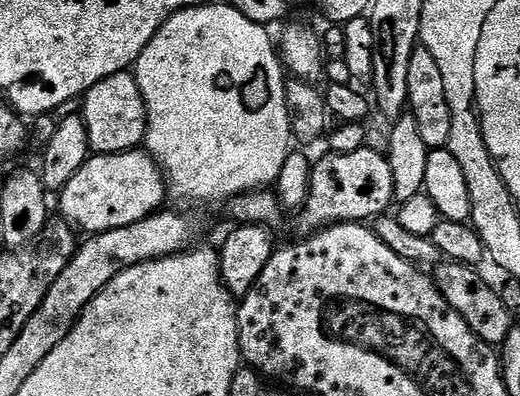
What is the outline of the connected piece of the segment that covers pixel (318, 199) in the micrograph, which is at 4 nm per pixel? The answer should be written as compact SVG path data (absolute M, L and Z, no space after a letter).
M362 148L355 152L346 154L326 153L326 158L321 163L313 166L313 182L309 186L309 195L305 201L299 217L306 226L306 231L313 232L324 230L326 226L334 225L338 222L359 222L368 223L376 220L386 213L389 205L394 205L395 180L391 177L391 164L384 153L377 150Z

